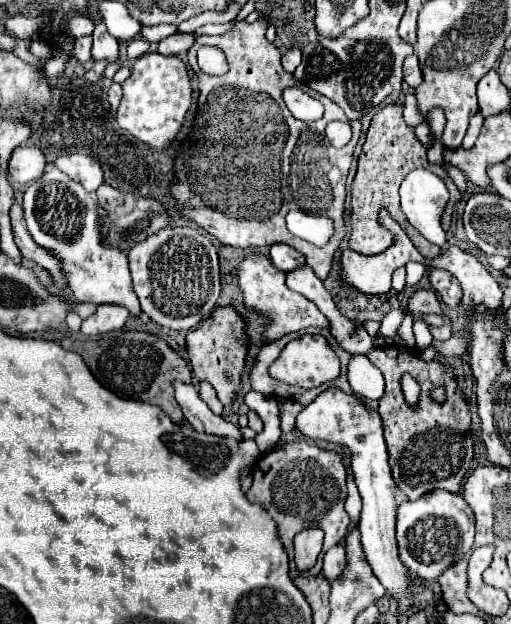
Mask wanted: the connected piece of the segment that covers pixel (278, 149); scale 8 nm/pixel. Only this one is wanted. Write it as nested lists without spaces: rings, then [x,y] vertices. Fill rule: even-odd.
[[[258,19],[258,21],[254,21],[254,23],[238,21],[230,31],[226,31],[226,33],[222,33],[222,35],[216,35],[216,37],[212,37],[212,35],[200,35],[200,37],[194,41],[194,45],[188,49],[188,63],[190,63],[190,67],[192,67],[192,69],[196,71],[196,75],[198,75],[200,105],[198,105],[198,115],[196,115],[196,127],[194,127],[192,135],[182,143],[182,151],[180,151],[178,157],[176,157],[176,183],[170,187],[170,191],[172,191],[172,197],[174,197],[176,205],[182,207],[184,215],[186,215],[188,219],[196,221],[200,227],[204,227],[204,229],[206,229],[210,235],[214,235],[220,243],[224,243],[224,245],[234,245],[234,247],[242,247],[242,249],[246,249],[246,247],[248,247],[248,249],[262,249],[262,247],[270,247],[270,245],[274,245],[274,243],[286,243],[286,245],[290,245],[290,247],[294,247],[294,249],[298,249],[298,251],[306,257],[306,265],[312,267],[314,273],[316,273],[320,279],[326,279],[328,273],[330,273],[330,267],[332,267],[334,251],[338,249],[338,245],[340,245],[340,241],[342,241],[342,237],[344,237],[344,219],[342,219],[342,213],[344,213],[344,197],[346,197],[346,177],[348,177],[348,169],[350,169],[350,161],[352,161],[352,151],[354,151],[354,147],[356,147],[356,143],[358,143],[358,137],[360,137],[360,121],[350,121],[350,119],[344,115],[344,111],[342,111],[334,101],[330,101],[328,97],[324,97],[324,95],[320,95],[320,93],[314,93],[314,97],[316,97],[318,101],[322,101],[322,105],[324,105],[324,115],[322,115],[322,119],[318,119],[318,121],[314,121],[314,123],[302,123],[302,121],[294,119],[292,113],[288,111],[284,99],[282,99],[282,91],[284,91],[286,87],[300,87],[300,83],[298,83],[290,73],[286,73],[286,71],[282,69],[282,65],[280,65],[280,51],[276,49],[274,43],[268,43],[266,37],[264,37],[266,27],[268,27],[266,21],[262,21],[262,19]],[[200,45],[216,45],[216,47],[220,47],[220,49],[226,53],[226,59],[228,59],[228,73],[226,73],[226,75],[222,75],[222,77],[210,77],[210,75],[206,75],[206,73],[200,71],[200,67],[198,67],[198,63],[196,63],[196,51],[198,51]],[[330,121],[346,121],[346,123],[350,123],[350,127],[352,127],[352,139],[350,139],[350,143],[344,145],[342,149],[332,147],[330,141],[326,139],[324,129],[326,129],[326,125],[328,125]],[[292,209],[328,215],[328,217],[334,221],[334,235],[330,237],[330,241],[328,241],[324,247],[316,247],[316,245],[312,245],[312,243],[308,243],[308,241],[300,241],[298,237],[292,237],[292,233],[288,233],[286,223],[284,223],[286,213],[292,211]]]

